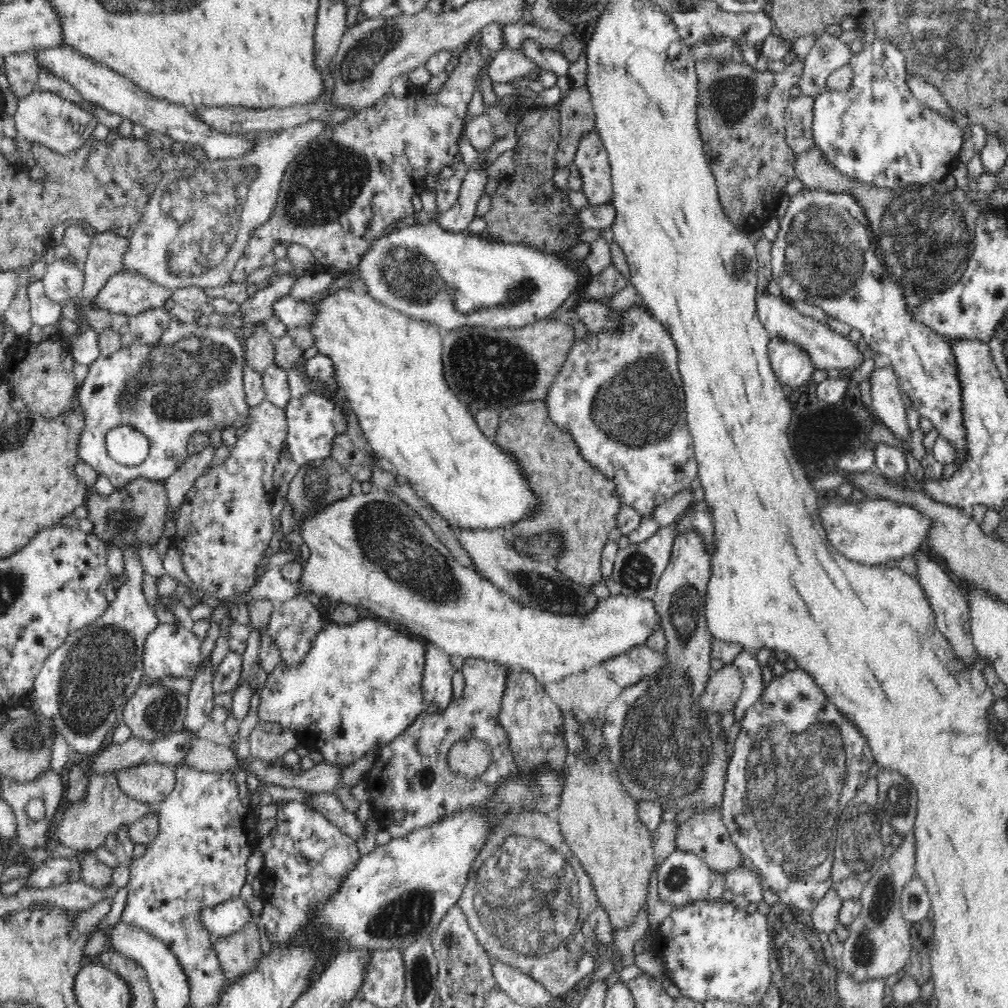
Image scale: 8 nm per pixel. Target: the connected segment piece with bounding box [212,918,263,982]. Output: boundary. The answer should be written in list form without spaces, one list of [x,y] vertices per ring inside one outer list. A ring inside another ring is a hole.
[[[253,920],[242,930],[228,937],[212,938],[220,967],[226,977],[234,982],[258,966],[263,956],[260,949],[258,922]]]

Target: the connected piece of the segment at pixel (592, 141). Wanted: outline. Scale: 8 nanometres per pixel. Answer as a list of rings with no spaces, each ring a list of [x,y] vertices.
[[[590,130],[578,144],[573,164],[581,172],[582,190],[589,206],[606,206],[613,202],[611,164],[597,130]]]

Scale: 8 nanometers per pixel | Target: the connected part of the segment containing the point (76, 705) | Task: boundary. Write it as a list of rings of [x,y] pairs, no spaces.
[[[130,546],[123,550],[125,564],[126,584],[116,591],[116,598],[106,609],[106,612],[88,626],[83,626],[66,638],[66,642],[59,646],[44,661],[42,668],[36,676],[33,691],[35,702],[39,712],[52,720],[52,724],[58,732],[68,741],[71,749],[80,754],[97,754],[103,749],[104,740],[108,732],[115,728],[121,719],[122,708],[134,691],[143,682],[142,654],[148,634],[159,624],[157,617],[159,612],[148,605],[148,601],[142,593],[142,576],[144,567],[141,563],[140,554]]]

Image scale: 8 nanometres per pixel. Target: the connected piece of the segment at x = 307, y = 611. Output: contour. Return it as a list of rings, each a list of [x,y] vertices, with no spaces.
[[[299,595],[284,602],[276,603],[266,632],[273,638],[274,644],[280,651],[281,660],[288,666],[296,667],[308,654],[313,645],[313,640],[324,625],[319,609],[316,609],[306,596]]]

